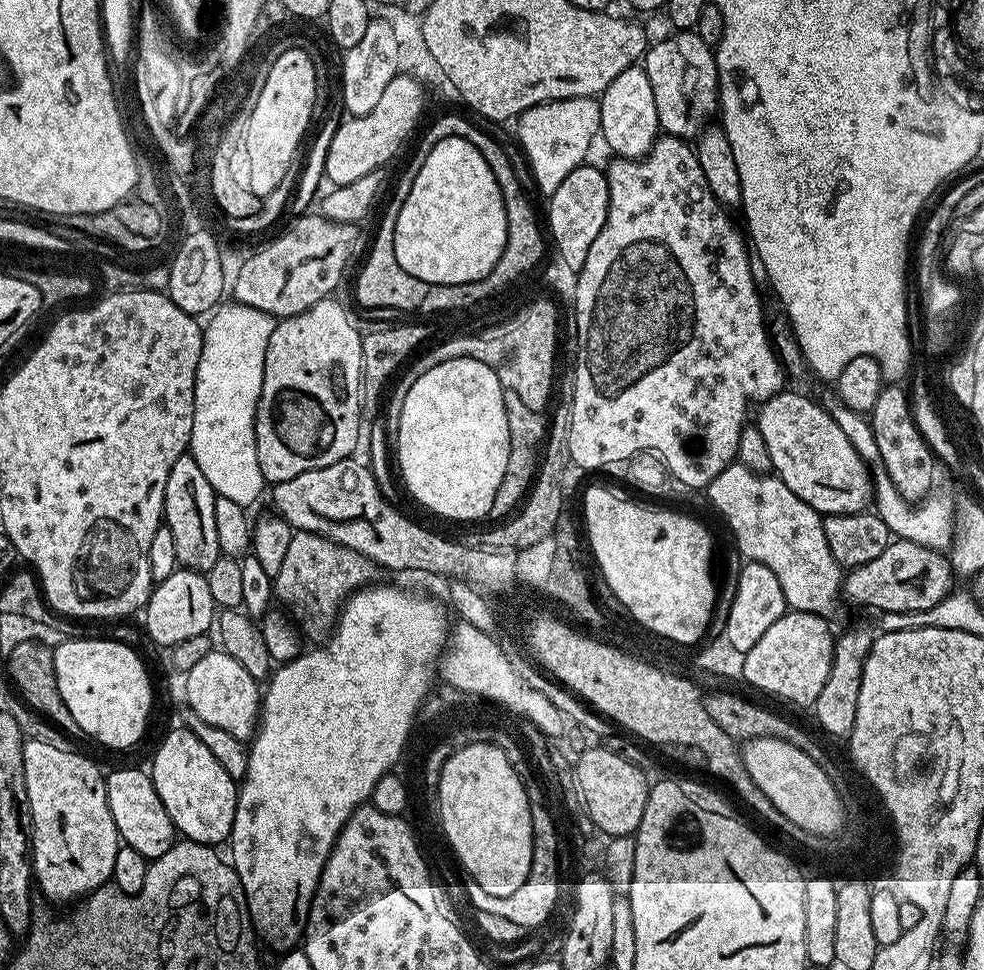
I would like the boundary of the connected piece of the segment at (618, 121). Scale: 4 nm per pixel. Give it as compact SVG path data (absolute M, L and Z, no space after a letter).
M633 66L622 70L622 74L618 74L618 78L614 78L614 82L610 82L610 86L606 86L606 90L601 92L599 97L601 106L601 126L599 135L608 143L608 148L620 158L629 160L639 160L640 157L652 148L653 142L661 135L660 123L658 122L658 110L654 106L654 90L650 90L650 78L646 78L643 67Z

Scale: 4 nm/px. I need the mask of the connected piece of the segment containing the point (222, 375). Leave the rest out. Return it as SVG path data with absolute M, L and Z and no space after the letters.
M235 302L221 303L211 313L210 319L212 321L209 324L203 325L204 345L202 354L198 358L190 455L194 458L194 462L198 462L202 474L206 474L206 482L210 482L212 491L217 496L230 498L230 502L238 502L238 506L247 509L263 492L264 495L266 492L266 481L258 466L256 407L262 394L266 346L270 346L270 334L274 334L278 320L277 317L262 310L254 310L254 306Z

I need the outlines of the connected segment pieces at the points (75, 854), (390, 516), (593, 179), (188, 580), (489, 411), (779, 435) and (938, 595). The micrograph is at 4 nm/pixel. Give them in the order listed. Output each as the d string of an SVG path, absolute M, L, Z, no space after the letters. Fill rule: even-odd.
M29 739L24 741L24 769L32 815L32 875L38 892L56 904L64 904L67 900L79 901L95 888L105 887L111 881L114 858L122 843L118 826L114 826L114 814L110 814L105 773L100 773L99 766L80 752L67 752L64 746L48 740Z
M350 458L318 470L306 470L306 474L279 481L271 487L273 511L295 531L318 533L358 550L381 569L408 570L444 578L440 554L444 552L448 536L426 530L394 508L384 498L372 471L371 467L358 466Z
M583 164L572 170L547 201L548 220L546 216L546 224L551 241L553 238L556 244L558 250L556 251L557 257L564 260L570 270L576 273L579 273L582 266L585 265L586 254L589 253L590 246L593 245L595 238L601 233L609 208L609 184L607 175L602 168L598 169L590 165Z
M177 567L170 578L159 581L153 587L147 604L142 609L144 628L148 636L164 650L171 650L178 642L186 642L186 638L203 636L213 627L216 603L210 598L210 586L206 586L206 575L192 572L188 568Z
M450 358L450 362L438 362L434 370L426 370L422 378L406 390L406 398L398 410L398 426L394 430L396 436L396 464L400 467L400 476L404 479L404 484L408 487L408 492L416 496L420 504L425 504L432 512L440 512L444 520L476 520L482 514L489 511L489 505L494 502L496 488L503 480L503 474L506 472L506 458L510 458L510 430L506 426L506 406L504 405L504 387L500 385L498 374L486 366L486 362L478 362L474 358Z
M782 390L759 405L754 425L761 431L770 452L771 471L786 482L798 498L821 515L865 511L872 499L872 478L867 466L842 434L822 403L815 404L800 392Z
M896 538L886 546L886 550L882 550L882 554L878 554L878 558L874 558L874 562L853 568L843 577L842 596L852 604L877 608L887 614L925 612L952 595L952 579L951 559L941 549Z

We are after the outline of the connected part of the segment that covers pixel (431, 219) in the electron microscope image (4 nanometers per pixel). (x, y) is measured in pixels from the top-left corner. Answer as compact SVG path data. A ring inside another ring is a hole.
M447 136L439 140L426 154L418 174L412 179L410 194L406 194L402 210L398 210L394 226L394 258L398 258L398 266L414 274L414 278L422 278L422 282L429 286L469 284L491 274L498 258L502 258L507 237L502 190L498 190L498 182L494 182L494 174L490 166L486 166L486 158L482 158L466 138Z

